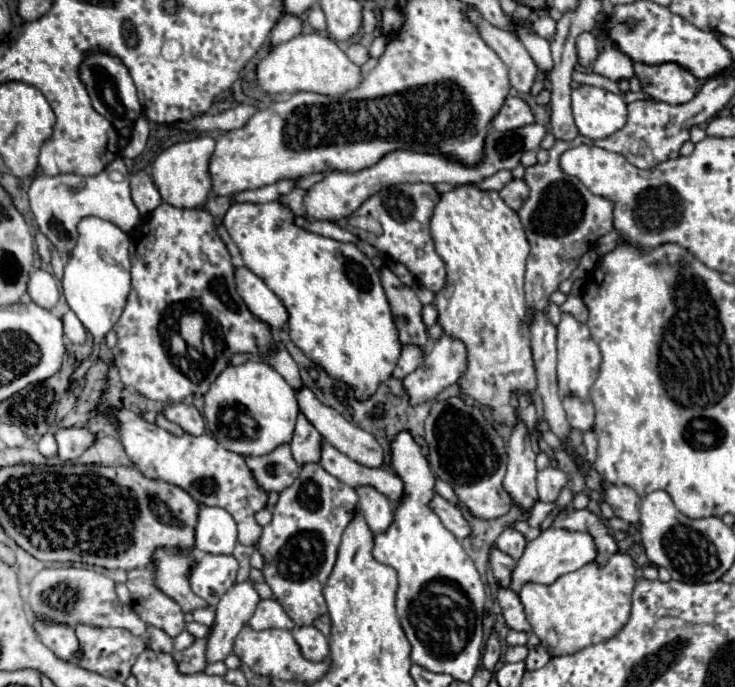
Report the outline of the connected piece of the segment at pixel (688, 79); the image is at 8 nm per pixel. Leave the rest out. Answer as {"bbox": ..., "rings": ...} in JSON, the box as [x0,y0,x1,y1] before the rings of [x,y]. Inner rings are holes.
{"bbox":[634,64,698,106],"rings":[[[634,64],[634,68],[642,92],[646,92],[658,102],[676,106],[690,102],[696,96],[698,90],[696,78],[684,68],[678,68],[678,64],[660,64],[660,66]]]}

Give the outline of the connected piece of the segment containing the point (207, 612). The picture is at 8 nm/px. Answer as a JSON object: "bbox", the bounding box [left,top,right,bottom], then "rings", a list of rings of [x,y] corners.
{"bbox":[185,606,215,627],"rings":[[[208,606],[185,614],[186,622],[196,621],[210,627],[215,619],[215,607]]]}

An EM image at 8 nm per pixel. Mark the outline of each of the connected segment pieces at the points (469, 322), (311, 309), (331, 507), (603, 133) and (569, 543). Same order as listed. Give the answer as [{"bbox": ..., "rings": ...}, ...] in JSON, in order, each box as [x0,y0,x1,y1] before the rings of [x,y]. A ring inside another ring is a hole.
[{"bbox":[430,184,536,424],"rings":[[[474,184],[456,186],[450,192],[440,194],[438,204],[434,206],[430,218],[430,234],[436,246],[436,252],[446,264],[446,286],[438,294],[438,322],[446,334],[462,340],[468,346],[468,370],[458,382],[460,388],[470,394],[474,400],[492,406],[496,422],[516,424],[516,410],[510,406],[510,392],[522,392],[536,388],[534,362],[530,350],[530,328],[524,322],[526,302],[524,302],[524,272],[526,258],[530,252],[526,234],[518,220],[518,214],[510,210],[498,196],[496,190],[480,190]]]},{"bbox":[224,200,402,400],"rings":[[[278,200],[268,204],[234,202],[224,216],[224,226],[234,244],[240,248],[246,268],[262,278],[266,286],[284,302],[290,314],[288,328],[292,342],[332,378],[338,378],[344,384],[352,386],[356,390],[356,398],[362,400],[374,394],[378,384],[392,376],[402,346],[398,344],[398,332],[392,322],[380,274],[372,266],[370,258],[362,254],[360,248],[354,244],[342,244],[296,226],[294,212]]]},{"bbox":[258,464,358,626],"rings":[[[304,464],[300,476],[292,486],[280,492],[274,506],[274,516],[262,530],[258,552],[264,556],[264,578],[272,588],[274,598],[290,612],[296,626],[312,624],[318,616],[326,614],[322,588],[334,568],[340,538],[354,518],[358,506],[356,490],[330,476],[320,464]]]},{"bbox":[572,86,626,140],"rings":[[[578,86],[572,90],[572,116],[582,136],[600,140],[626,124],[626,102],[604,88]]]},{"bbox":[510,528,598,592],"rings":[[[548,528],[544,530],[536,540],[526,544],[526,550],[522,558],[518,560],[518,566],[514,568],[510,590],[518,592],[518,588],[526,582],[538,582],[538,584],[552,584],[558,576],[574,572],[588,562],[594,562],[598,556],[594,538],[588,532],[576,532],[576,530],[564,530],[564,528]]]}]

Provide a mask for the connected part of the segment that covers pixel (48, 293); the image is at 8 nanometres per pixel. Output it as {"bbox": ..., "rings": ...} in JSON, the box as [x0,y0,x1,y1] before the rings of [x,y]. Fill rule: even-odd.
{"bbox":[28,268,60,308],"rings":[[[38,268],[30,274],[30,282],[28,282],[28,294],[30,298],[40,304],[42,308],[54,308],[54,304],[60,300],[60,290],[58,290],[58,282],[56,278],[44,270]]]}

